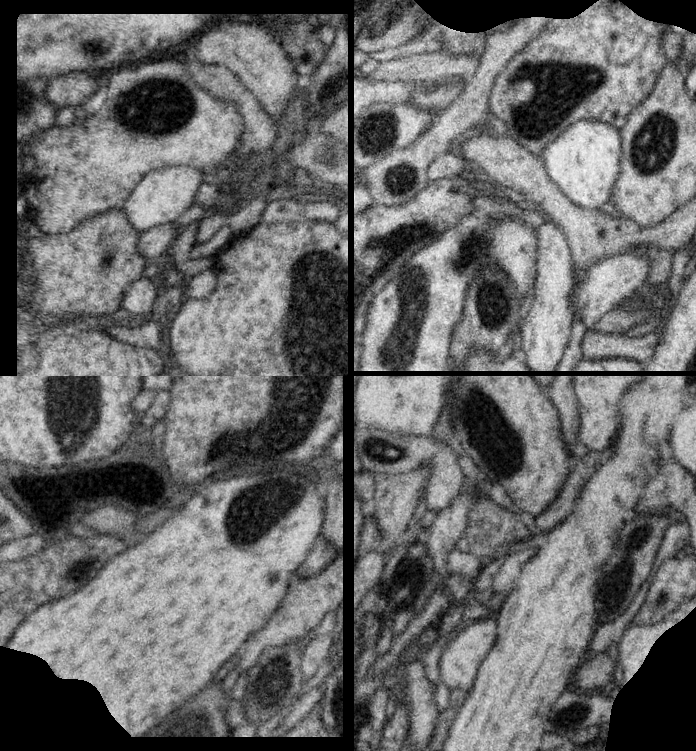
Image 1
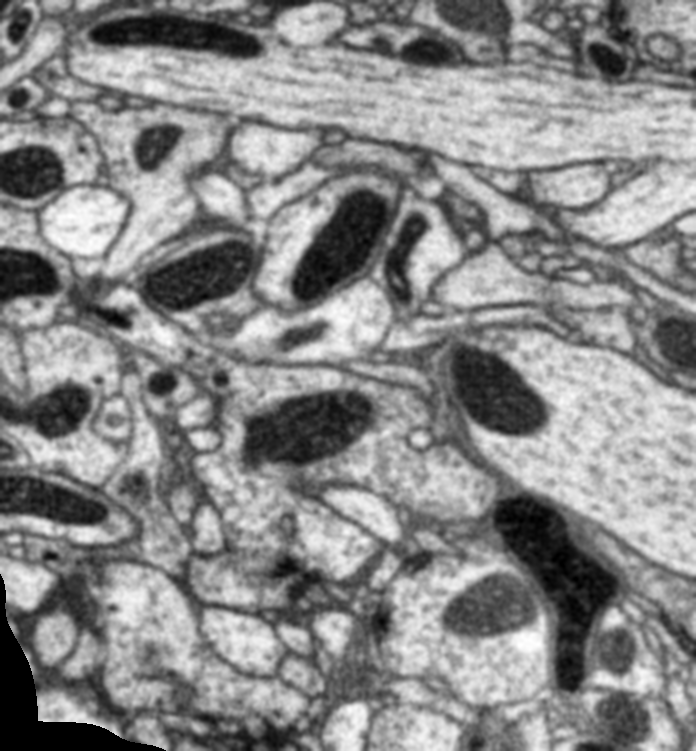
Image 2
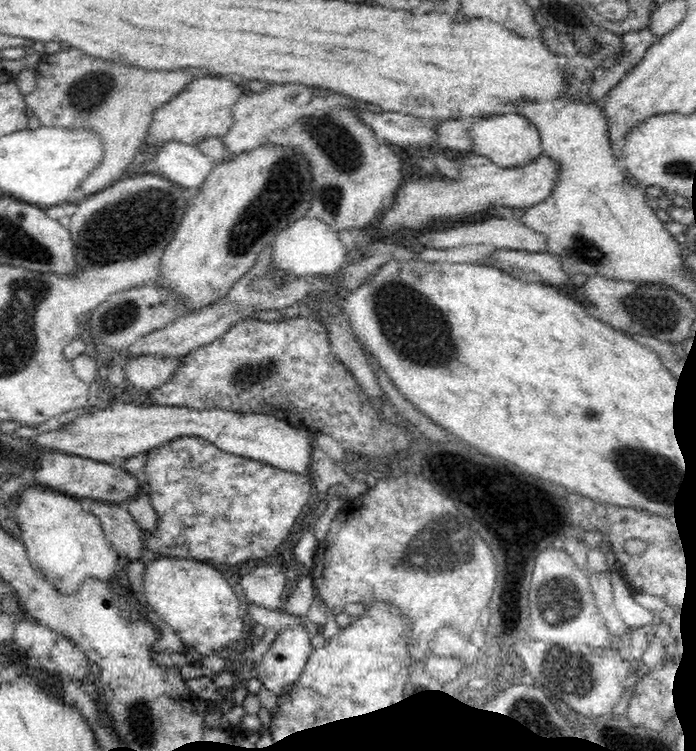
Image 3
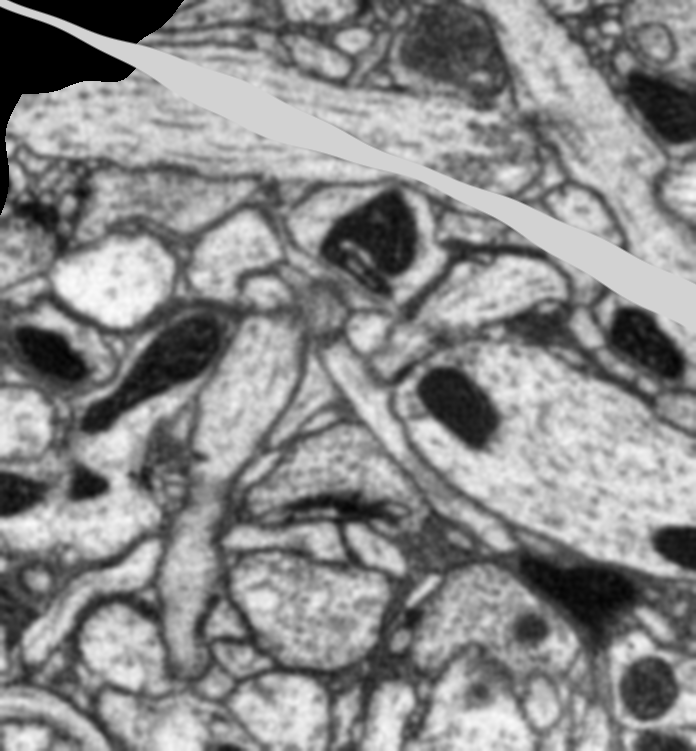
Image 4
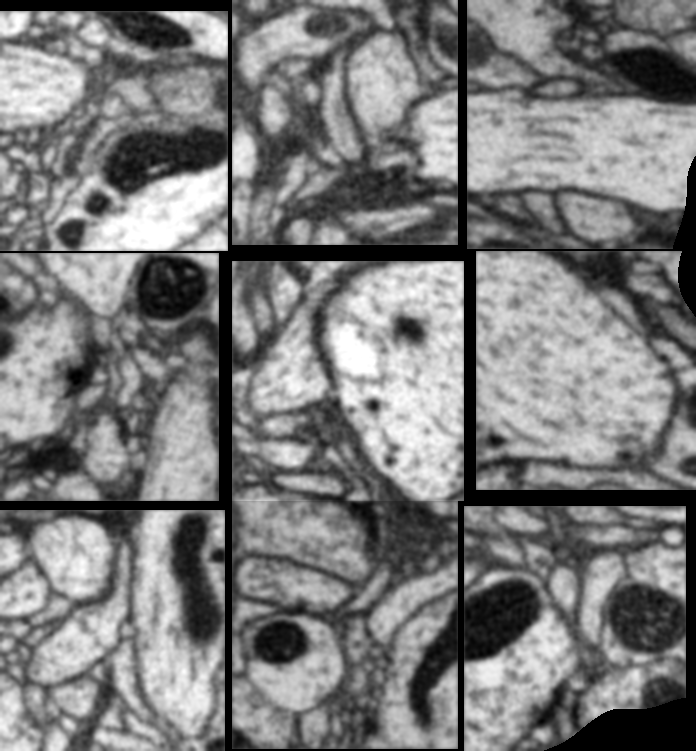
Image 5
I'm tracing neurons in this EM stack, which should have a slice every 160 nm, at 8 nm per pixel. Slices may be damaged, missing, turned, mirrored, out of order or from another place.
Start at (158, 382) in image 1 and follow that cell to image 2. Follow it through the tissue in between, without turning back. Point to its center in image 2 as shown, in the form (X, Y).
(375, 513)

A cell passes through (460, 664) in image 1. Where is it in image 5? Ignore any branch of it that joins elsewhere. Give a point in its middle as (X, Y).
(592, 219)

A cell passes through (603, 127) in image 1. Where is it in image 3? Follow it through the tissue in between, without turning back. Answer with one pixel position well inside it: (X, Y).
(42, 166)

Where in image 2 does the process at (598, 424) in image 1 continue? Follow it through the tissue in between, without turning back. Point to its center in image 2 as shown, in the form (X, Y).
(263, 149)

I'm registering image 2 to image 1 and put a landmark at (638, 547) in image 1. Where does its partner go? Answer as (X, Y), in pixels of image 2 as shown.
(417, 50)

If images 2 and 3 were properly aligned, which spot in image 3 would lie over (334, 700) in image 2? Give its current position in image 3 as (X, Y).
(273, 647)

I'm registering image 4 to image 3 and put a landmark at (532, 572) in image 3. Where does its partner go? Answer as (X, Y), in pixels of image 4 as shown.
(616, 661)

